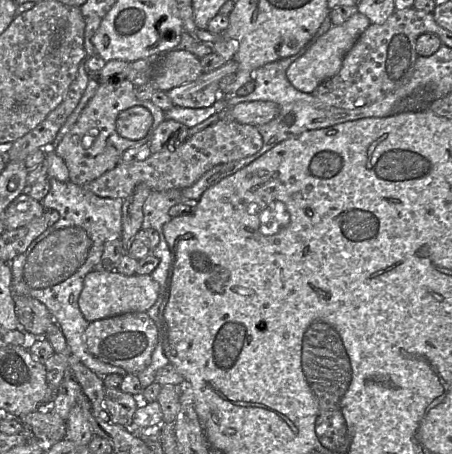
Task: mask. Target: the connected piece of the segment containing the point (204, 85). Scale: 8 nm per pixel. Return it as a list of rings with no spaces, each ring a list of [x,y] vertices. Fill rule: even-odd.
[[[233,59],[214,71],[200,75],[195,81],[167,91],[174,106],[184,108],[205,108],[212,106],[220,98],[220,81],[225,76],[236,73],[238,63]]]

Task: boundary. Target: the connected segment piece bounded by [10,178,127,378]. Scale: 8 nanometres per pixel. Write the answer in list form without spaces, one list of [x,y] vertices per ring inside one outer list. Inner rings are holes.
[[[49,178],[49,182],[50,190],[41,201],[41,204],[45,210],[58,211],[60,218],[55,224],[49,226],[39,235],[24,253],[18,255],[10,262],[12,274],[11,291],[13,298],[16,295],[28,296],[42,302],[58,323],[72,354],[77,356],[87,368],[99,377],[104,378],[109,374],[118,374],[124,377],[127,374],[126,370],[118,366],[104,363],[89,353],[84,341],[84,332],[89,322],[84,318],[78,304],[78,299],[84,285],[84,279],[98,264],[105,243],[112,239],[121,238],[122,206],[124,200],[99,197],[88,189],[76,185],[71,181],[60,182],[54,178]]]

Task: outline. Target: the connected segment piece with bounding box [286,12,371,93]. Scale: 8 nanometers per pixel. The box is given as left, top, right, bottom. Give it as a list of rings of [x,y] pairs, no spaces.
[[[356,12],[341,25],[333,25],[312,47],[288,67],[286,71],[288,80],[299,91],[312,93],[322,82],[338,73],[344,56],[370,25],[370,20],[359,12]]]

